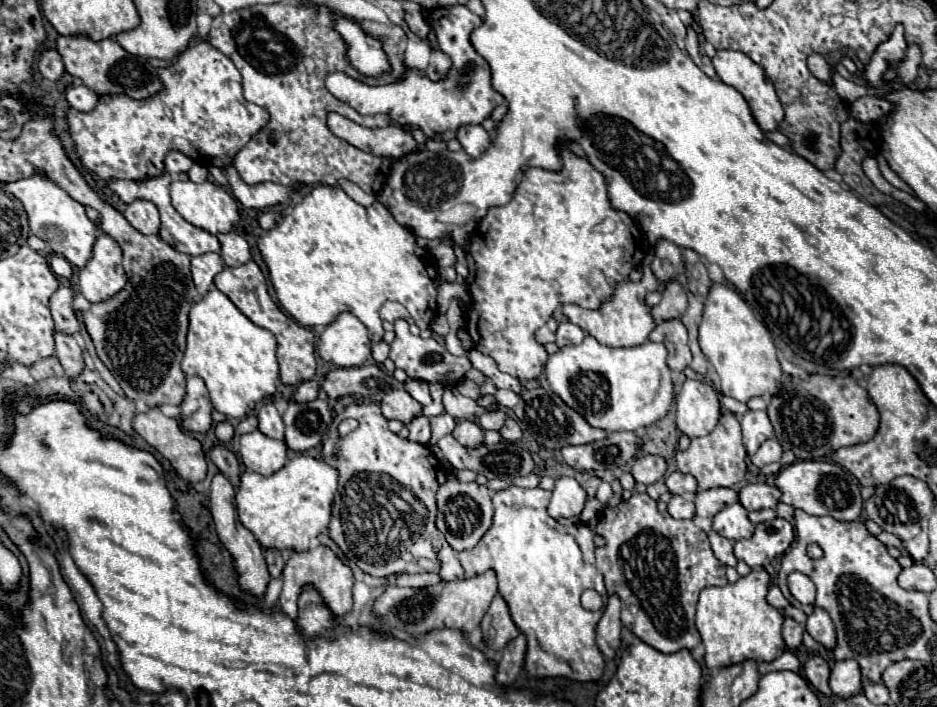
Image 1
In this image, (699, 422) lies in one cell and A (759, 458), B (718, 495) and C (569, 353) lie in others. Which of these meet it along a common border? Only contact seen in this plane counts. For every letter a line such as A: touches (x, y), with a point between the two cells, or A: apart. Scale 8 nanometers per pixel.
A: apart
B: apart
C: touches (674, 397)

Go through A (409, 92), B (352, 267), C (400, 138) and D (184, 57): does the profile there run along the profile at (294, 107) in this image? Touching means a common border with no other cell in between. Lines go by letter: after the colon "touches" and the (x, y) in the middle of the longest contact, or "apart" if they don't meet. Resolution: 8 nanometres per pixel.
A: touches (348, 103)
B: touches (321, 184)
C: touches (359, 125)
D: touches (243, 97)

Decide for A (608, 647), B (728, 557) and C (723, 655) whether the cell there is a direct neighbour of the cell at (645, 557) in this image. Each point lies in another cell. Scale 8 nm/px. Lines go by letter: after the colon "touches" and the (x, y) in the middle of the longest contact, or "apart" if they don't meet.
A: touches (620, 606)
B: touches (713, 551)
C: touches (696, 606)

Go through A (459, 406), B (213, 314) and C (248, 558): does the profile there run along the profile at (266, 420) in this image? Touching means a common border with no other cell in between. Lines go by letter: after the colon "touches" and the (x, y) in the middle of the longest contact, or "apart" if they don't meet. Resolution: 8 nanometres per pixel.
A: apart
B: touches (261, 402)
C: apart

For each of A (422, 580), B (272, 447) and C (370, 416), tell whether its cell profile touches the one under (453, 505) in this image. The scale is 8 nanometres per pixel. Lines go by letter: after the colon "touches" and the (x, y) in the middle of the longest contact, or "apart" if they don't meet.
A: apart
B: apart
C: touches (436, 513)

